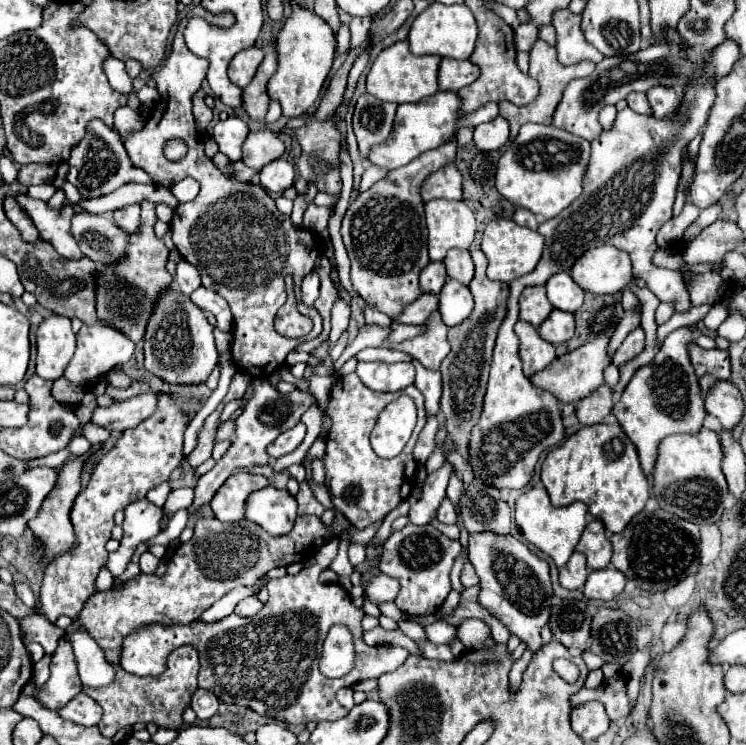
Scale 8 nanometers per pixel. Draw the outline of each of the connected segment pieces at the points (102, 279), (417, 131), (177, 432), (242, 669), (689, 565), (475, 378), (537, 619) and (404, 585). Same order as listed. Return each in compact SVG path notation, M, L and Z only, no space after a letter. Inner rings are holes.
M143 201L140 205L140 226L137 233L129 237L129 247L125 251L125 259L121 263L113 263L113 267L105 267L105 273L95 273L97 279L97 321L111 323L123 335L127 335L133 343L139 343L145 335L145 327L157 299L173 287L173 277L167 273L167 255L169 249L163 241L159 241L153 233L157 215L155 203Z
M437 91L435 95L417 101L417 103L403 103L397 107L397 115L395 115L395 123L393 123L393 131L389 135L389 139L377 147L373 147L367 155L367 161L371 165L383 167L387 171L403 167L407 163L411 163L415 157L419 157L425 151L437 149L443 143L447 143L449 139L453 139L455 129L459 127L477 127L481 123L493 121L499 115L499 107L497 103L487 103L483 107L479 107L473 113L467 113L463 117L459 117L459 97L455 91Z
M159 391L159 403L153 417L141 421L133 429L125 429L115 447L107 451L95 465L87 489L83 489L73 507L71 523L75 527L75 543L69 551L47 563L41 585L41 609L47 621L55 623L59 615L75 619L83 603L95 593L95 577L107 561L105 543L111 539L113 515L125 505L143 499L147 491L163 481L169 481L171 471L183 459L183 431L189 425L189 415L181 410L169 391Z
M325 543L317 553L317 563L303 567L297 575L273 579L267 585L269 601L263 609L249 617L229 615L215 623L193 621L189 625L147 627L125 639L121 667L137 677L153 677L166 670L168 655L176 648L191 645L199 651L199 687L213 691L221 701L249 707L265 717L273 717L291 725L309 721L335 721L345 717L347 709L335 699L337 689L355 685L361 679L377 679L383 673L395 671L405 663L409 651L403 647L369 647L363 641L361 617L363 609L353 607L351 597L339 583L319 583L319 573L325 571L337 547ZM333 623L343 623L351 629L357 647L357 667L341 679L329 679L319 673L321 643ZM305 687L305 691L303 691Z
M657 509L653 513L641 511L637 513L631 523L625 527L625 531L611 535L613 543L613 565L627 577L627 579L645 579L651 583L665 583L675 585L683 581L689 575L695 575L699 569L699 525L689 523L685 519L677 519L677 515L667 513L663 509Z
M481 249L471 251L473 263L475 263L475 277L469 285L475 307L469 319L459 323L457 327L449 329L449 341L451 341L451 353L441 363L441 375L445 371L443 379L443 397L441 397L441 413L447 417L447 435L457 443L459 453L467 453L469 445L469 431L477 423L483 407L483 397L487 389L487 375L489 375L489 363L495 347L495 337L501 321L507 315L507 299L509 299L509 285L501 281L491 281L485 275L487 259Z
M491 531L469 535L469 561L479 575L479 603L509 627L533 651L541 647L541 627L549 621L551 581L547 561L533 555L513 535L497 535Z
M405 525L401 531L391 533L391 537L383 543L383 559L379 569L401 583L401 591L395 599L395 605L411 615L435 613L451 591L449 573L459 551L461 543L445 537L433 525Z

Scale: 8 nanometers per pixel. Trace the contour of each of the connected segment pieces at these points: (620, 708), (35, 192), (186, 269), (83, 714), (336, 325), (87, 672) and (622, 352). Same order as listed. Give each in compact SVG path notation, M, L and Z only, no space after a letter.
M613 675L595 689L581 687L575 695L571 695L569 701L571 701L571 707L577 707L587 701L599 701L605 705L607 717L611 721L619 721L631 713L631 701L627 695L627 677L625 675Z
M32 185L28 187L27 194L35 199L41 199L47 202L56 192L56 188L50 185Z
M179 261L177 263L177 275L175 275L175 287L181 293L191 295L199 285L201 285L201 277L199 277L197 269L193 265L189 265L187 261Z
M79 693L75 699L71 699L65 707L59 709L61 717L77 723L77 725L97 725L101 721L101 707L85 693Z
M339 295L337 301L331 307L331 335L329 335L329 341L327 341L329 343L329 349L333 349L335 343L339 341L339 337L341 337L341 333L347 331L349 317L351 317L351 307Z
M83 629L70 633L70 639L83 685L91 689L111 685L115 679L115 667L105 661L101 647Z
M639 325L639 327L635 327L627 337L625 337L625 341L621 343L621 347L617 349L617 353L615 353L615 357L613 357L613 365L623 365L625 361L629 361L629 359L633 359L635 355L639 355L641 351L645 349L645 331L643 331L643 327Z

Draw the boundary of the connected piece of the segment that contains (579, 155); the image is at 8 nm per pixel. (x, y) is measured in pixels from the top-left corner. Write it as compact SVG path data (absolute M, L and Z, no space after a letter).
M525 123L497 163L495 187L515 207L525 207L541 219L553 219L581 195L587 163L589 141L553 125Z

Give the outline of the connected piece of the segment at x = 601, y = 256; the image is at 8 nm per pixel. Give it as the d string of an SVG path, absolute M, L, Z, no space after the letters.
M599 245L585 251L571 267L573 281L589 293L619 293L633 281L631 259L613 245Z

